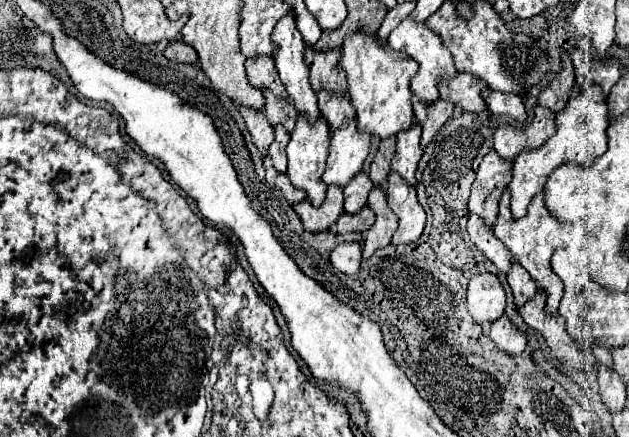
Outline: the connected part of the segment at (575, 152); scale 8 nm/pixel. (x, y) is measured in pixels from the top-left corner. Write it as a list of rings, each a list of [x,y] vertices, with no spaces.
[[[587,87],[585,91],[581,91],[577,97],[571,97],[565,111],[555,115],[555,125],[557,125],[557,133],[547,139],[547,143],[539,149],[533,151],[523,151],[521,155],[515,157],[513,161],[513,179],[509,183],[509,191],[511,191],[511,211],[515,219],[521,219],[527,215],[527,207],[531,203],[531,199],[543,191],[549,175],[565,165],[565,163],[577,163],[581,167],[587,167],[589,163],[593,163],[597,157],[601,157],[607,151],[607,103],[605,103],[605,95],[599,91],[599,87]]]

